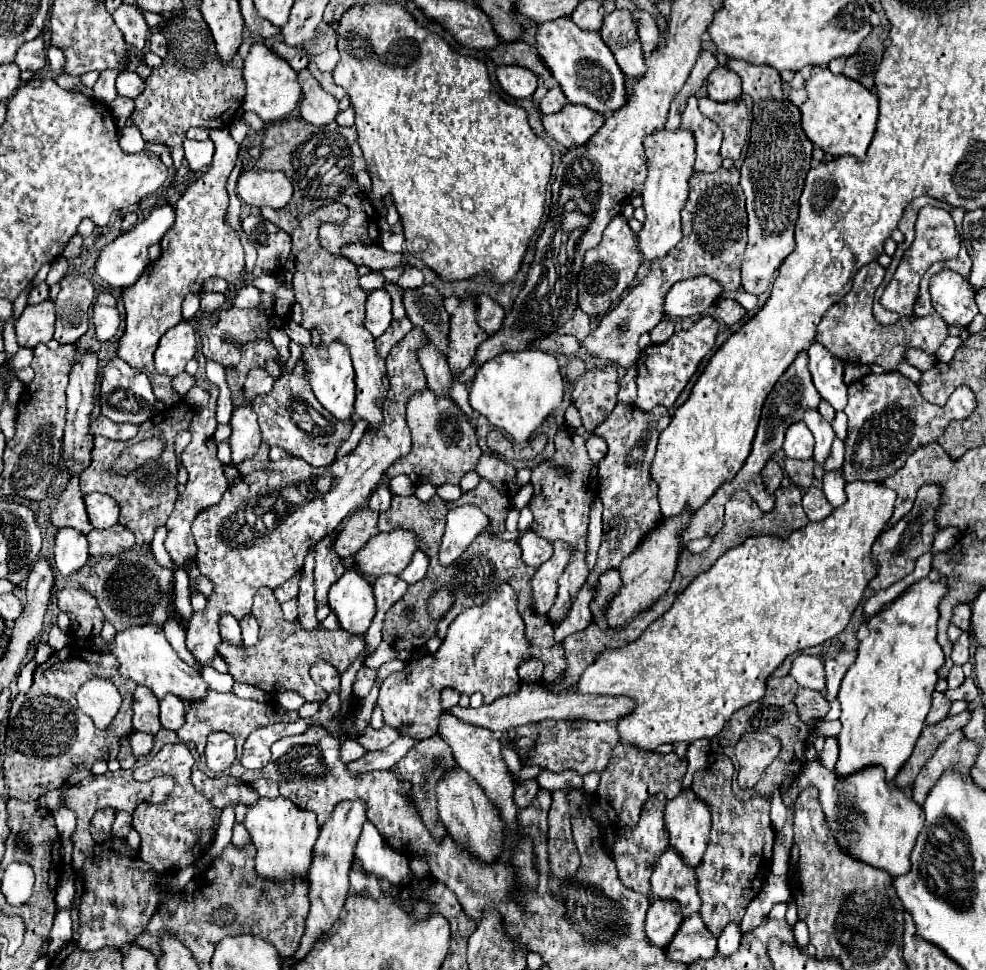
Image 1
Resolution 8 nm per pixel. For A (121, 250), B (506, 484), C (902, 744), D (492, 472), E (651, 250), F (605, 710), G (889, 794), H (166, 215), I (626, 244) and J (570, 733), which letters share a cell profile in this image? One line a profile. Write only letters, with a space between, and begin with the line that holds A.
A H
B D
C
E
F
G
I
J

